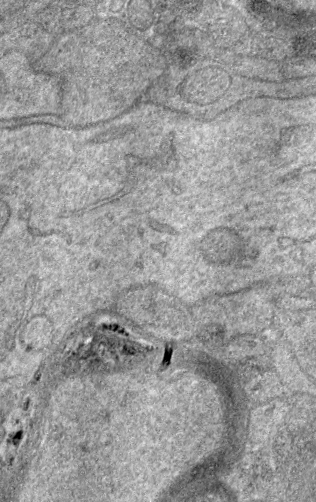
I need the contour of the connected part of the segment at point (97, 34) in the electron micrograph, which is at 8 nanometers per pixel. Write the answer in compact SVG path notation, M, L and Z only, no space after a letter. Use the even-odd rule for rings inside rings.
M95 19L83 28L61 33L49 51L32 65L38 72L60 78L62 87L59 116L71 127L84 128L116 118L144 99L148 88L164 73L168 63L168 55L163 50L138 37L122 22Z

